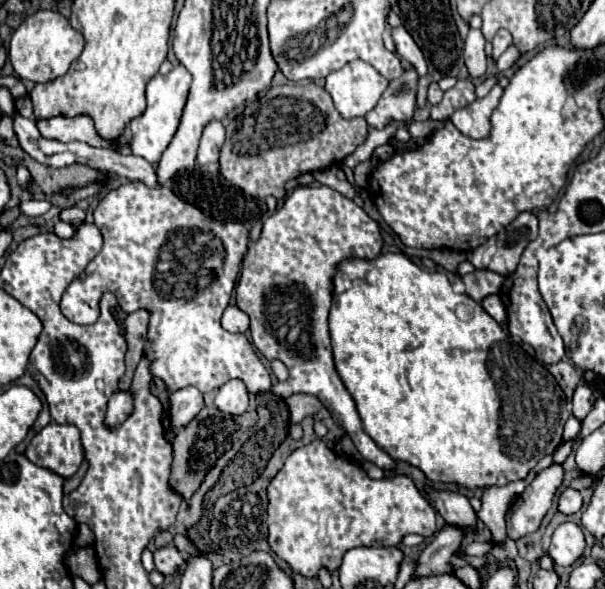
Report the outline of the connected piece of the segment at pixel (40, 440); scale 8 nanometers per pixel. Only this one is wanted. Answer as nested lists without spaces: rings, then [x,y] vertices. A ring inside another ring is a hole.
[[[47,424],[25,450],[25,456],[63,478],[71,478],[83,462],[83,448],[77,428],[71,424]]]

